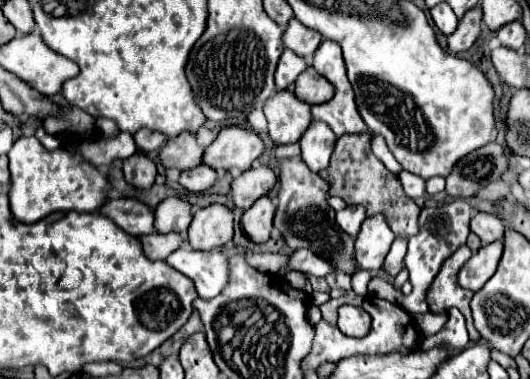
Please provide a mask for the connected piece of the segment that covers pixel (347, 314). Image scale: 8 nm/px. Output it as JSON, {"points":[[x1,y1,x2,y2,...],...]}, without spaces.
{"points":[[342,305,338,309,338,329,348,337,364,337,370,331,370,315,354,305]]}

